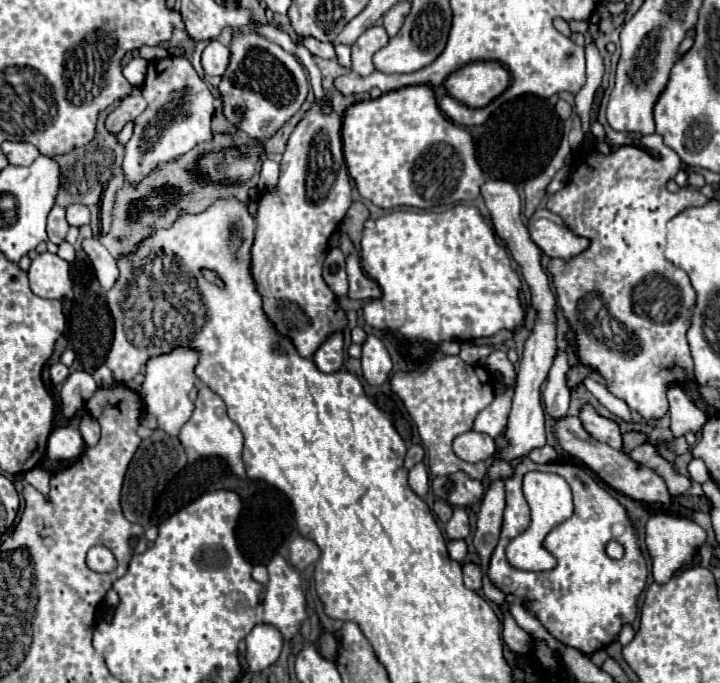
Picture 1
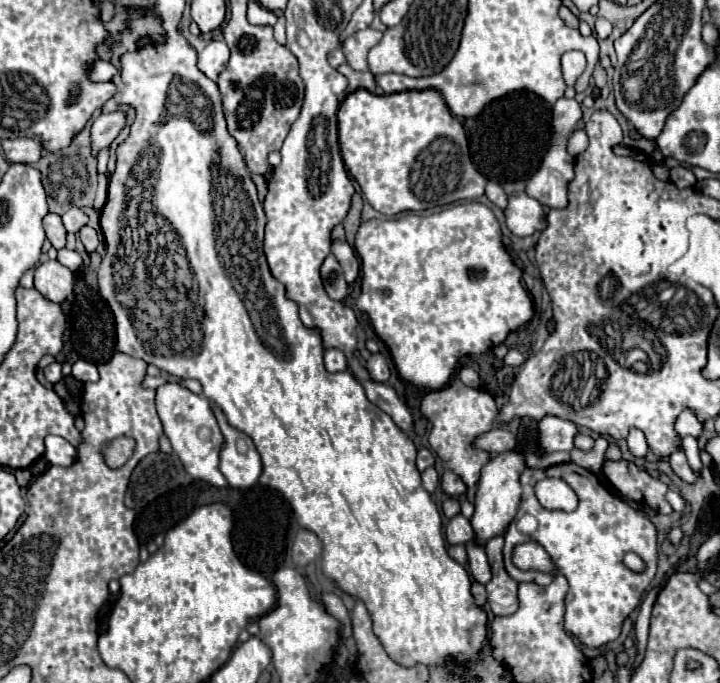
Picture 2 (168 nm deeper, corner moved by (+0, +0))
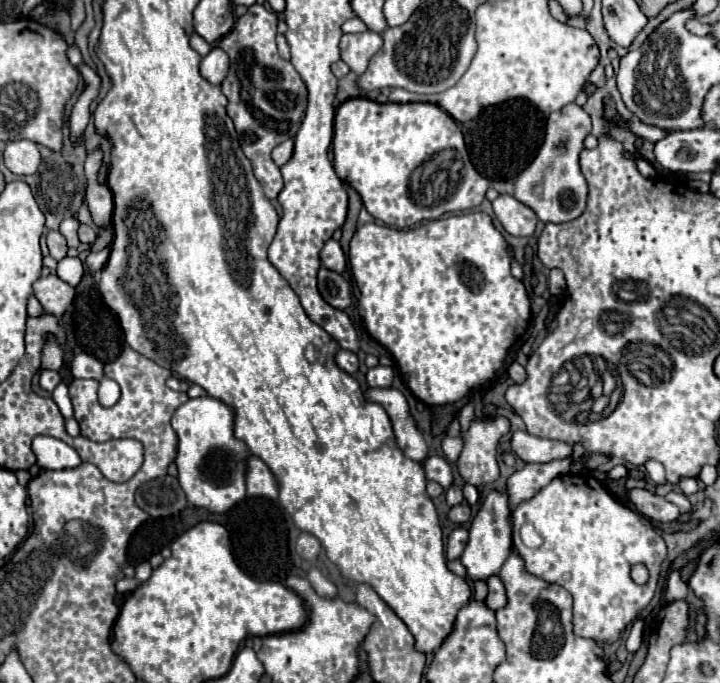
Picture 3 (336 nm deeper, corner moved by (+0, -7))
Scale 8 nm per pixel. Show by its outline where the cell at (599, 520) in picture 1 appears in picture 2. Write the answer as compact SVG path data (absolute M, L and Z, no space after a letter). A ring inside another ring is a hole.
M561 463L543 471L525 469L521 473L521 485L523 485L523 495L519 503L519 513L515 521L511 521L505 533L503 559L505 559L507 573L517 583L535 581L537 585L549 585L551 581L547 573L519 571L511 563L511 553L517 543L523 543L527 538L539 541L545 547L545 551L551 555L559 571L569 581L569 591L565 595L567 633L577 637L583 647L591 647L591 649L597 649L609 641L615 641L621 635L625 617L639 605L643 591L649 587L651 579L655 577L655 571L657 571L655 525L649 521L649 517L643 511L633 509L631 505L627 505L627 501L607 491L591 471L575 463ZM543 477L561 477L577 493L579 507L573 513L563 513L563 511L551 513L539 507L539 501L533 493L533 485ZM627 551L633 551L635 555L639 555L647 567L639 573L627 569L623 565L623 555Z

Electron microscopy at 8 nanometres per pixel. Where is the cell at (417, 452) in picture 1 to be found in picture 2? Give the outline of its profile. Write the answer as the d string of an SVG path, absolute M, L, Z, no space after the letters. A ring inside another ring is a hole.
M419 449L417 451L417 469L419 471L425 471L427 467L431 467L433 465L433 453L429 451L429 449Z

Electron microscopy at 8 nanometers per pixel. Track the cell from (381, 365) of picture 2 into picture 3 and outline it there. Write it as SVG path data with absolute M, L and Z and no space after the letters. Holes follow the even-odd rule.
M375 366L367 372L367 386L369 388L389 388L393 382L393 368Z

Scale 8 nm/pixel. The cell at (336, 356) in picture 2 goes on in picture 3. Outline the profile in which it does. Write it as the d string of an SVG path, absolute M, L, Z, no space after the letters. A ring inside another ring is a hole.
M349 350L337 352L337 364L339 364L339 368L343 368L349 374L355 374L359 370L359 358L357 358L357 354L353 354Z

